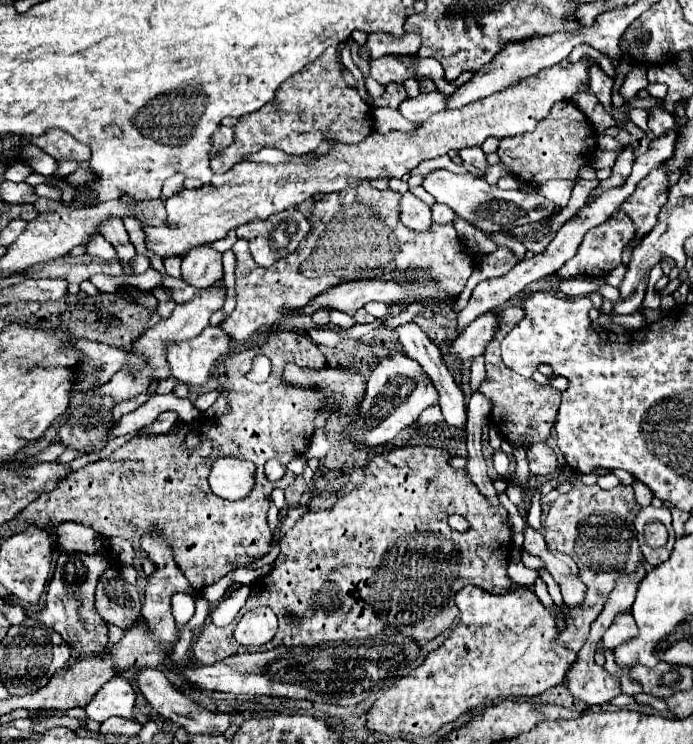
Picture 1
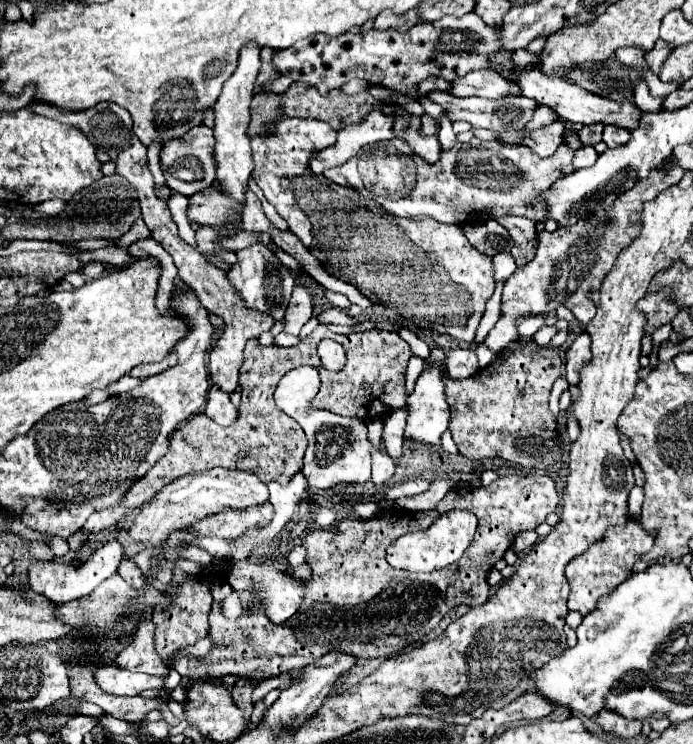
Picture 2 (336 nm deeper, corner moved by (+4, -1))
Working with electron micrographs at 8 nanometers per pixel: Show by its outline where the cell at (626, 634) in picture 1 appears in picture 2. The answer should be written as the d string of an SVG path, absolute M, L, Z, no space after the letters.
M628 521L626 527L612 527L606 531L604 539L590 547L586 553L576 557L566 567L566 579L570 583L570 597L568 597L568 609L578 611L586 615L592 611L600 597L610 595L622 581L626 581L632 575L632 567L636 561L642 559L652 549L654 533L646 533L642 525Z

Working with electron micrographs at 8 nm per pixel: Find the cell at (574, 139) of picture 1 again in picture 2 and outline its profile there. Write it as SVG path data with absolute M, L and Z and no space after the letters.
M540 105L536 111L534 111L534 117L530 119L530 123L524 127L524 131L534 131L534 129L540 129L540 127L546 127L550 123L556 121L556 111L550 109L550 107L544 107Z

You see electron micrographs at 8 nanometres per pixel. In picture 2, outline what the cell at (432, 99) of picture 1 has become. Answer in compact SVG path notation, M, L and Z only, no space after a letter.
M478 69L478 71L466 73L464 77L454 79L450 83L448 93L454 97L478 95L486 99L500 99L508 95L520 95L520 89L510 87L510 83L506 83L506 79L492 69Z

